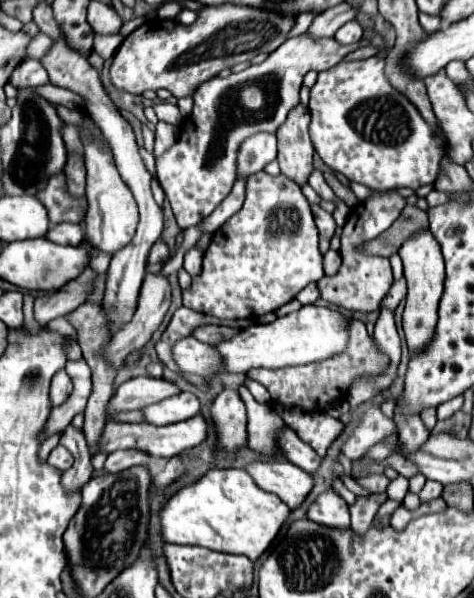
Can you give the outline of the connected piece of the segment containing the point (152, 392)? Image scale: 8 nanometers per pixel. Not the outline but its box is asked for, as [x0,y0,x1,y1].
[106,376,180,418]

